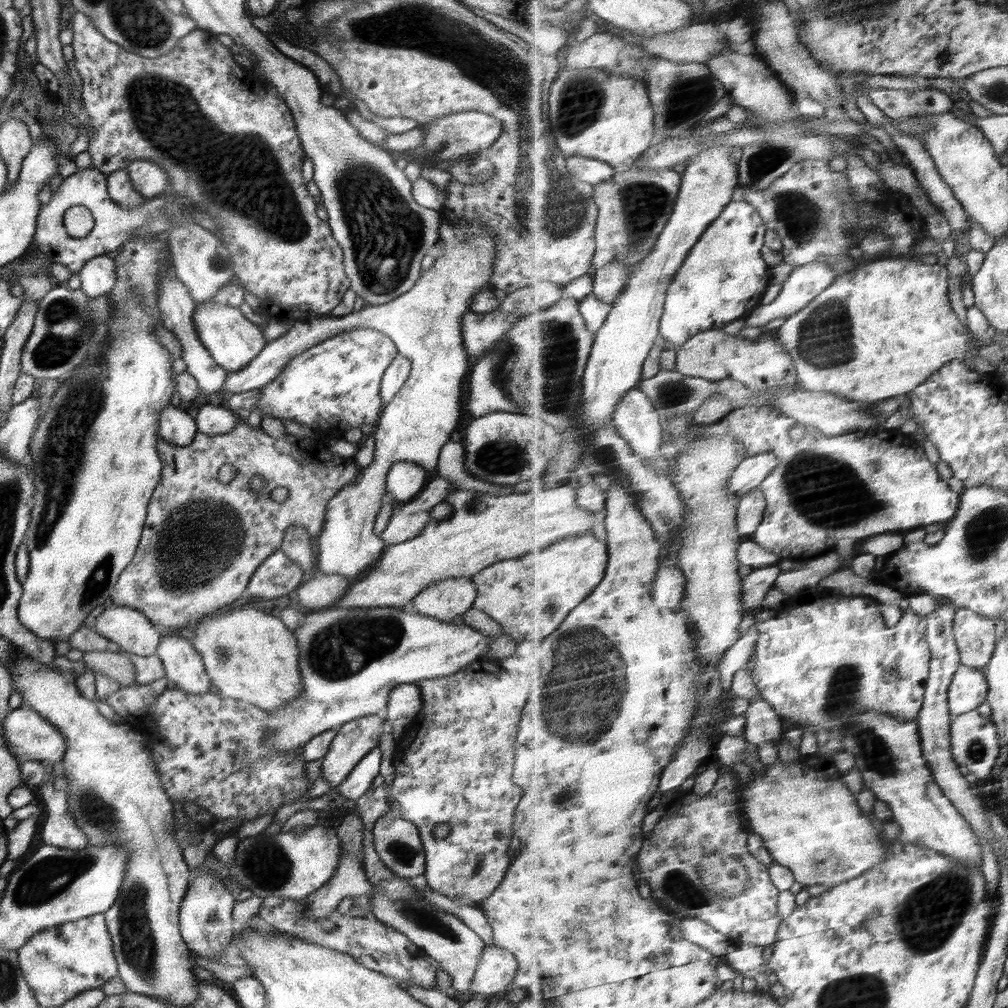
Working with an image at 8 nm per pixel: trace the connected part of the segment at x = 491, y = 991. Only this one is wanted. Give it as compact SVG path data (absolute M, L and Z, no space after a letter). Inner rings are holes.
M486 945L476 965L470 991L491 998L516 994L513 986L516 969L516 958L510 951Z

